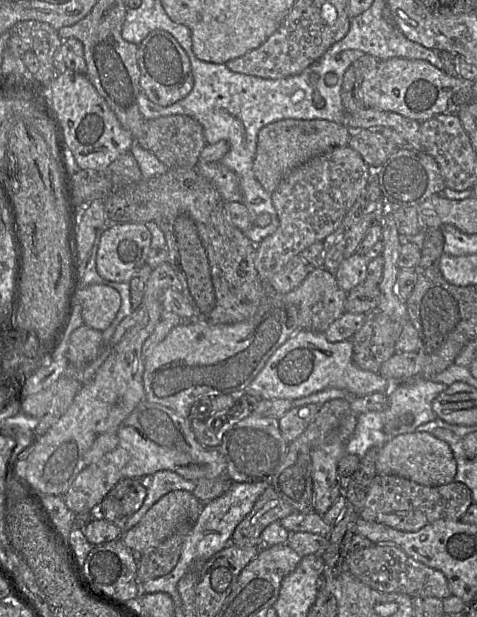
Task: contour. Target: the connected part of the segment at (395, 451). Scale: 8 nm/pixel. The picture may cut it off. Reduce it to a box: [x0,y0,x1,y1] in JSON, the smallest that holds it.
[377,432,456,486]

